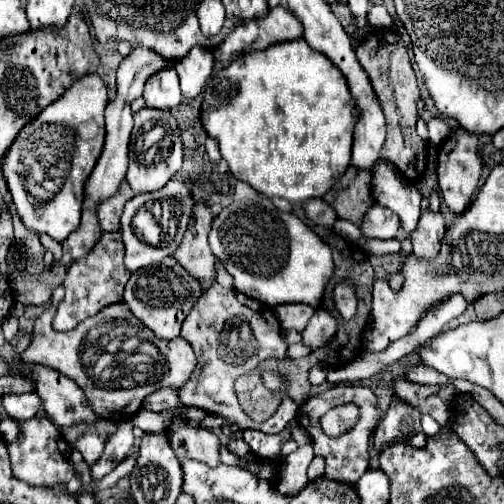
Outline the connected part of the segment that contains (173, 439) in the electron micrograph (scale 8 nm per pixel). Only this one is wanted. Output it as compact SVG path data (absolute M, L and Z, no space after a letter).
M174 416L168 432L170 432L170 446L176 452L176 456L200 460L208 466L220 464L218 458L220 438L212 430L194 428L186 424L186 420L182 420L180 416Z

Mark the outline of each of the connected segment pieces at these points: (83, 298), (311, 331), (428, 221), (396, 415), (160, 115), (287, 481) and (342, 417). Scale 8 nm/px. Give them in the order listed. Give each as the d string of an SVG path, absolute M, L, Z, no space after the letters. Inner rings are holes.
M120 230L102 234L102 238L94 244L94 248L68 268L68 274L64 280L66 296L58 306L58 312L54 318L54 328L64 330L64 332L72 330L82 320L100 312L100 308L120 302L128 278L130 278L130 272L124 266L124 244L120 240Z
M318 308L314 312L314 316L310 318L308 326L302 332L302 342L310 348L310 350L318 350L322 346L326 346L336 334L336 320L330 312Z
M426 210L420 216L418 228L412 234L414 236L410 240L414 246L416 258L434 258L440 252L440 244L442 244L442 238L446 234L444 216L440 212L434 214L434 212Z
M398 396L392 398L386 418L374 430L376 450L382 450L384 444L390 442L404 442L414 448L424 448L426 444L426 434L420 426L420 412Z
M142 108L134 114L134 130L132 130L132 140L130 140L130 168L128 168L126 180L136 194L154 192L154 190L164 188L166 182L180 170L184 148L182 148L182 140L180 140L180 130L176 126L178 126L176 118L168 110ZM158 122L164 126L164 136L146 148L146 144L144 144L146 142L146 126L154 126Z
M310 442L286 456L286 460L282 462L282 468L280 468L280 482L278 482L280 494L294 496L308 484L306 470L308 470L308 464L312 462L312 456L314 456L314 452L312 452Z
M353 404L334 406L320 418L320 426L324 434L330 437L338 437L355 425L359 418L359 408Z

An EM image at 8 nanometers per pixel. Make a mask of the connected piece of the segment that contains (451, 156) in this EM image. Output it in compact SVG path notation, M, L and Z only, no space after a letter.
M456 130L450 134L450 138L440 144L438 148L438 182L440 182L440 192L442 192L442 198L446 202L446 206L454 212L454 214L462 214L468 204L470 204L470 198L478 186L478 180L480 180L480 174L482 174L482 158L478 154L478 146L482 142L490 142L492 138L490 136L474 136L474 134L468 134L464 130Z

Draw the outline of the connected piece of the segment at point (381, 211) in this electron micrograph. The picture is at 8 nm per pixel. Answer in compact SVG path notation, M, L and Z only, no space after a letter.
M374 204L362 218L362 226L360 226L362 234L366 238L380 238L380 240L388 240L388 238L396 238L398 230L400 230L400 220L398 216L380 206L380 204Z

